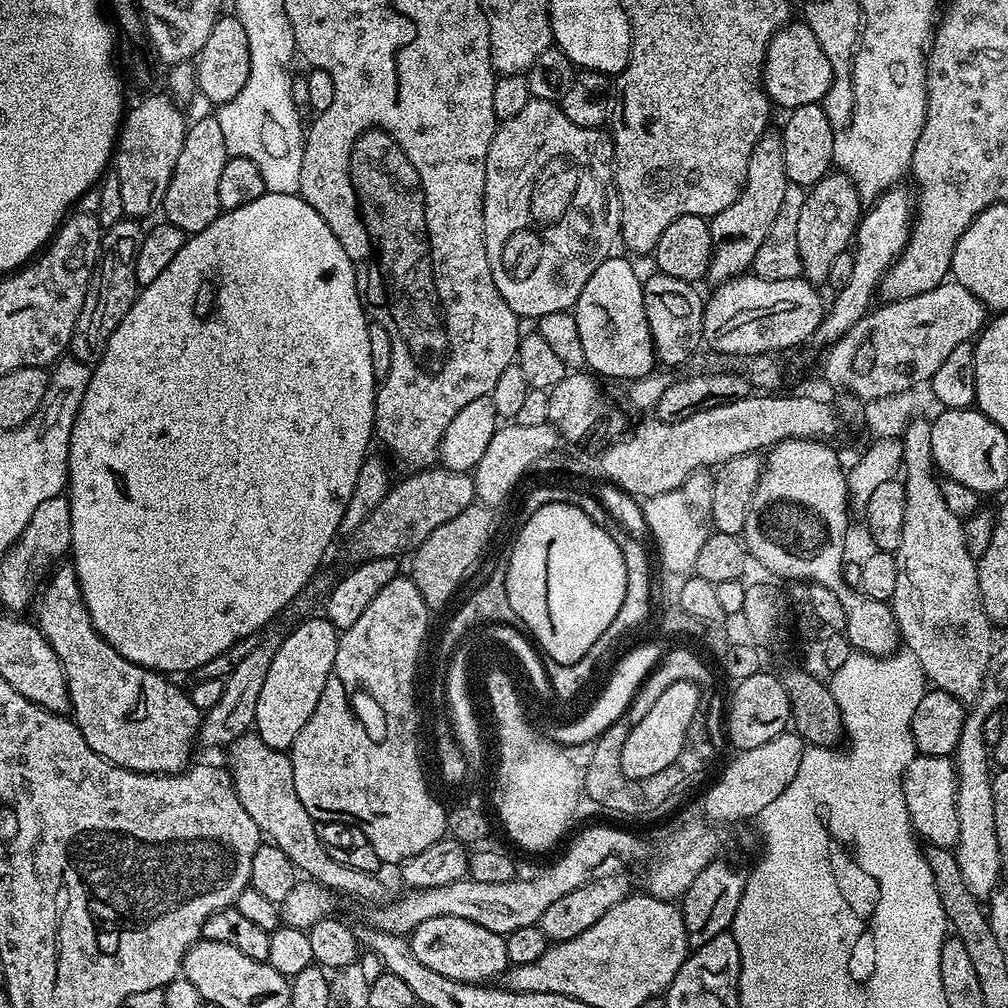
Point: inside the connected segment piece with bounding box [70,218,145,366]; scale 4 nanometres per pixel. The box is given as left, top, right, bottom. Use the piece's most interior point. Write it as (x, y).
(113, 288)

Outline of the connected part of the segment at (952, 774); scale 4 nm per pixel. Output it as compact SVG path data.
M917 754L906 766L902 794L906 794L906 810L910 814L912 831L921 841L933 848L955 849L958 842L958 786L956 766L947 756L922 756Z

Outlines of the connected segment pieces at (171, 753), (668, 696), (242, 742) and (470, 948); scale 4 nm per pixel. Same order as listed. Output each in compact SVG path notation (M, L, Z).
M64 566L49 578L35 608L35 625L62 662L72 703L70 716L82 738L86 738L86 746L102 759L131 772L171 774L189 767L192 743L195 745L200 735L201 709L194 706L185 689L183 692L172 681L175 679L122 658L94 630L72 567Z
M674 682L674 686L669 686L658 697L658 702L654 702L652 709L639 720L638 726L634 726L634 730L630 730L630 734L626 738L626 746L622 746L618 765L619 771L624 771L628 775L629 781L645 780L650 778L650 774L658 774L658 770L666 770L666 766L670 766L670 762L674 762L674 758L678 758L678 754L682 754L682 746L688 740L688 731L694 722L694 714L701 711L702 708L700 692L702 692L701 685L694 682Z
M249 734L239 736L227 749L226 755L228 755L226 764L232 774L232 784L236 788L242 806L246 806L246 814L250 814L250 818L254 818L254 822L260 827L261 833L271 843L277 844L282 854L286 854L286 858L290 858L297 873L303 874L309 880L315 880L323 888L331 889L334 894L342 892L346 896L353 896L356 900L376 900L372 902L385 899L384 884L379 880L381 878L379 875L366 870L354 870L351 866L342 866L342 862L334 862L334 858L326 854L326 846L318 842L317 821L312 820L310 814L306 814L306 806L302 806L302 798L298 798L298 790L294 790L292 757L287 751L266 746L266 742L262 742L260 736Z
M426 918L410 933L412 949L422 966L435 970L438 974L446 974L446 978L454 978L467 984L484 984L495 978L503 977L508 971L508 955L506 942L494 930L486 930L486 926L478 926L478 922L470 922L466 918Z

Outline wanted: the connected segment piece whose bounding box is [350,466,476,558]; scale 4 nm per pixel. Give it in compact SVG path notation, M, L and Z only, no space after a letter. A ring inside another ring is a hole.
M433 466L427 470L413 471L408 475L412 476L398 481L397 484L395 481L389 487L386 498L378 502L374 514L370 514L370 518L366 518L366 522L362 522L362 526L358 526L358 530L351 537L352 548L360 558L403 557L403 552L411 553L419 544L426 542L426 538L430 538L430 534L434 534L434 530L442 526L442 522L450 522L450 518L462 514L462 510L466 510L476 500L476 488L467 472L452 472L443 466Z

